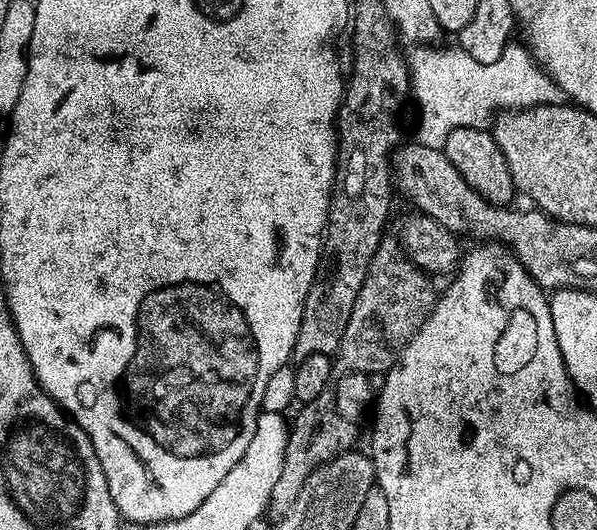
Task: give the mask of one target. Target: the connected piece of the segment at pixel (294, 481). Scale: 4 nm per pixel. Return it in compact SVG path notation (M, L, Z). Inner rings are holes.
M326 394L320 395L312 402L308 402L307 404L301 405L301 407L299 407L297 410L299 412L295 414L294 420L292 416L292 423L289 425L289 428L288 428L288 435L286 437L286 449L284 450L284 466L280 470L280 479L277 480L276 486L272 490L272 494L270 495L270 499L268 501L269 507L271 509L275 508L275 510L278 511L278 514L286 513L287 510L290 509L292 505L294 505L294 503L296 502L296 498L302 492L302 487L304 486L304 482L308 482L308 478L310 477L310 475L313 474L313 472L315 472L321 464L327 464L329 460L335 460L336 457L340 455L340 453L342 452L351 451L351 449L353 449L355 445L357 445L354 443L356 443L358 440L358 432L356 429L354 429L354 428L357 428L355 421L346 420L343 416L341 416L341 414L339 414L337 409L334 408L334 401L333 399L331 399L329 395L326 395Z

